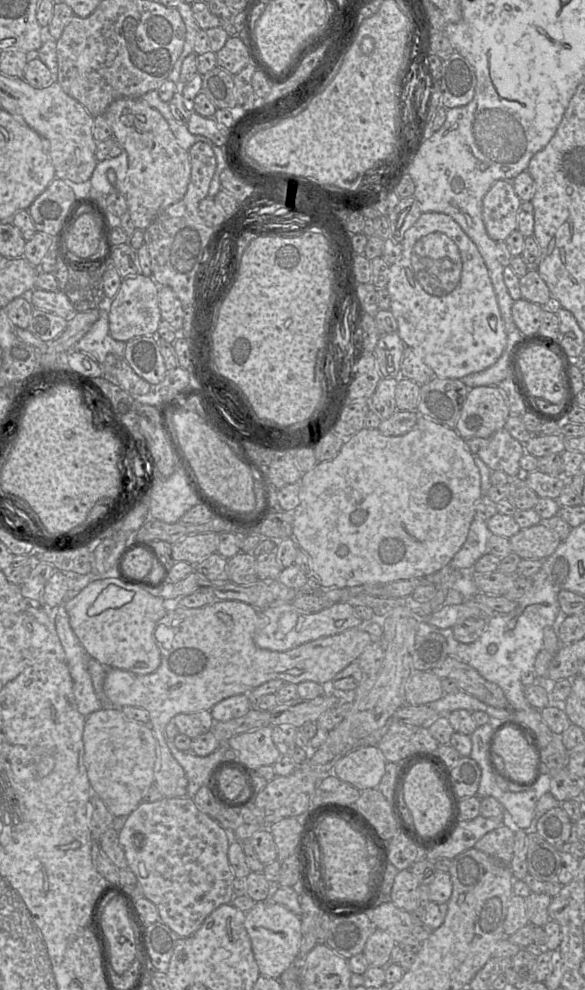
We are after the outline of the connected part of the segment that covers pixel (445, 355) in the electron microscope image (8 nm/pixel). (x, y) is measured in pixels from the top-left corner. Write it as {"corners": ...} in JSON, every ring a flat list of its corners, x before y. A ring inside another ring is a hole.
{"corners":[[422,213,416,223,406,231,402,240,402,253,399,259,390,266,390,276,386,288,390,294,390,310,397,320,398,333,404,345,413,348,424,363,435,372,436,377,461,379,489,368,502,355,507,344,506,329,485,261,475,243,449,215]]}

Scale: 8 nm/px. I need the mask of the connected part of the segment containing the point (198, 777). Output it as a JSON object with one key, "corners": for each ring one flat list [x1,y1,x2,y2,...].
{"corners":[[167,740,168,747,173,757,185,771,188,785,187,797,193,799,197,791,207,784,212,768,224,758,227,744,221,744,214,752,207,756,198,756,192,752,181,751,175,747,173,740]]}

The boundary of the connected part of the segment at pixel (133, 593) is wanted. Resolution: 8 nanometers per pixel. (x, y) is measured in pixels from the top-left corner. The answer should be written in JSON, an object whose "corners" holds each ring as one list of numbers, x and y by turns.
{"corners":[[119,577,93,579,65,606,70,626,85,648,89,657,106,668,119,668,135,674,150,674,160,665,160,650,155,643,153,631,157,622,167,614,164,599,152,594,148,588,131,584]]}

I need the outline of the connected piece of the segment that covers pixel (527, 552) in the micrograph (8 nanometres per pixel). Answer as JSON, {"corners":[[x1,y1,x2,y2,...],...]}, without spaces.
{"corners":[[542,522,522,528,509,538,511,550,521,559,544,560,558,547,561,540]]}

